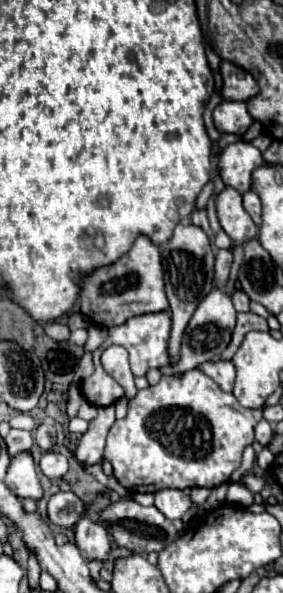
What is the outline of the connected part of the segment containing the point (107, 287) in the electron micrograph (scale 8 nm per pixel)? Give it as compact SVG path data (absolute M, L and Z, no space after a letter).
M139 237L123 259L119 259L115 265L97 269L85 279L79 307L89 323L101 327L121 325L135 315L169 311L169 301L163 287L163 267L159 247L153 245L147 237Z

